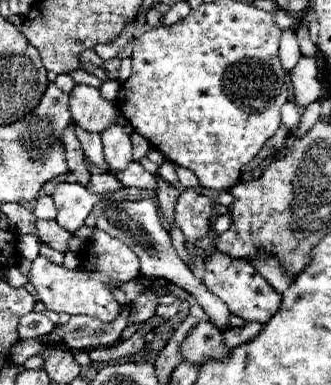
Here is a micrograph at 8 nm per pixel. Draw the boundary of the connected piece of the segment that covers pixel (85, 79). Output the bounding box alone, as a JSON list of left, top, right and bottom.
[68,69,102,87]

